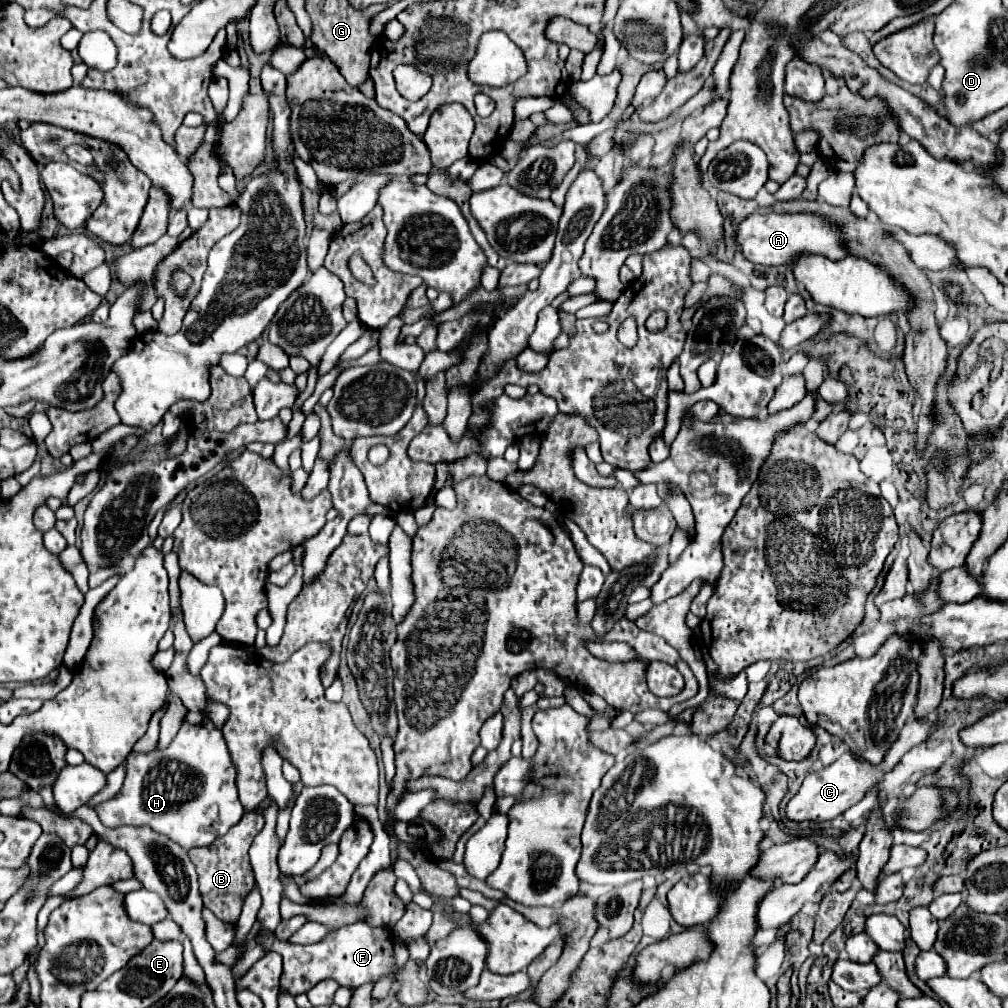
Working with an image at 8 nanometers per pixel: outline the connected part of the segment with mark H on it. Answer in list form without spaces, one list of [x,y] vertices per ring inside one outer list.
[[[194,714],[184,718],[180,732],[166,750],[154,750],[150,754],[130,754],[122,790],[112,800],[100,804],[96,812],[106,828],[150,826],[154,832],[170,838],[172,842],[178,842],[178,846],[182,846],[184,850],[208,846],[218,836],[224,836],[234,824],[238,824],[238,820],[244,814],[244,808],[238,800],[236,776],[238,770],[230,760],[230,752],[222,730],[218,730],[208,716]]]

